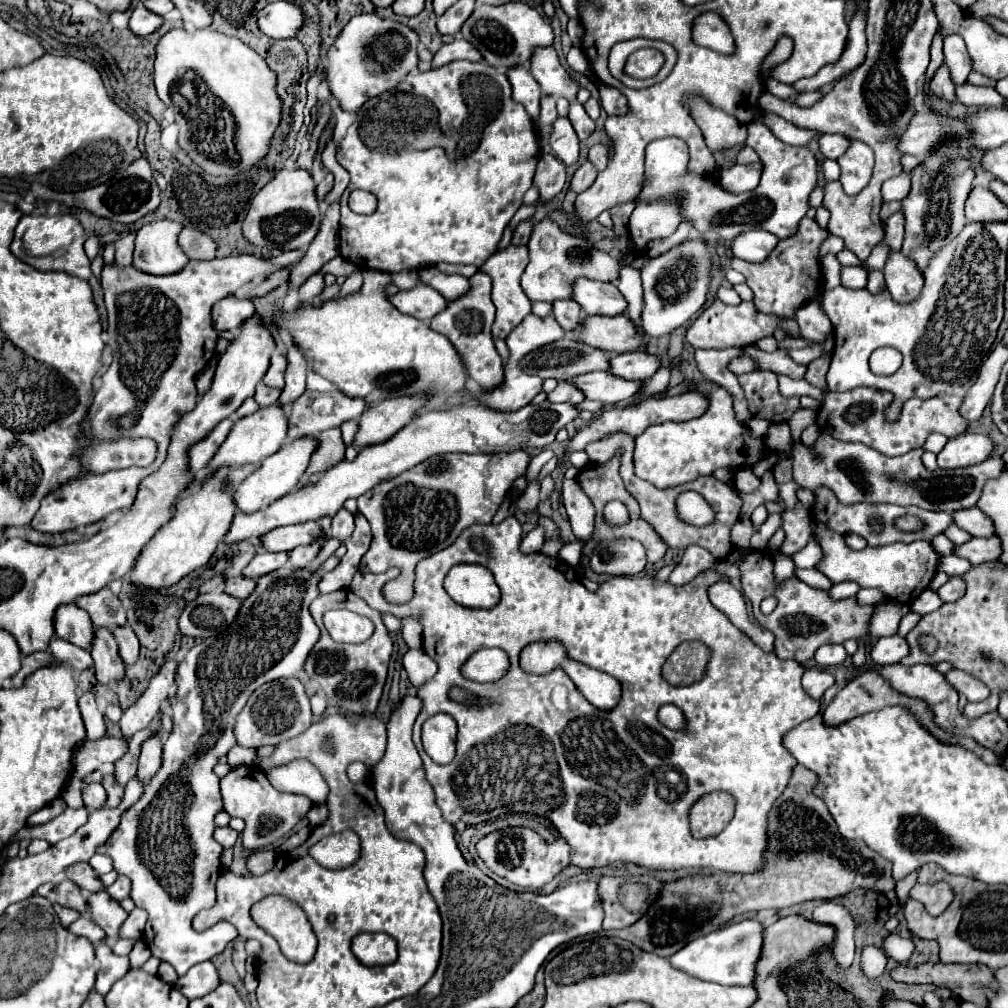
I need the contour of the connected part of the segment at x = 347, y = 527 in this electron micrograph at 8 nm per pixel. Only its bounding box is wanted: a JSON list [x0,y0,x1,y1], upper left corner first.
[332,509,354,541]

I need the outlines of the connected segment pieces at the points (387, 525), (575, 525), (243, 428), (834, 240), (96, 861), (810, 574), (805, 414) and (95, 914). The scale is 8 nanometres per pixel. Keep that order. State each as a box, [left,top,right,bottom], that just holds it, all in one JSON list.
[[358,449,532,573],[560,479,596,541],[208,403,288,471],[818,235,844,261],[90,855,112,875],[795,569,832,591],[788,407,816,441],[88,891,128,945]]

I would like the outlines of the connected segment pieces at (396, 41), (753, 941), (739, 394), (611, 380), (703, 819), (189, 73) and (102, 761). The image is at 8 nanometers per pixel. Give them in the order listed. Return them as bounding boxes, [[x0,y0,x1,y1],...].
[[324,15,418,111],[670,921,762,985],[696,347,752,425],[570,371,642,405],[690,793,734,839],[154,29,282,179],[74,737,128,779]]

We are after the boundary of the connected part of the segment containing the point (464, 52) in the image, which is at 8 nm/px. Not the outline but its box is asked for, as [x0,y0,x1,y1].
[434,37,482,67]

